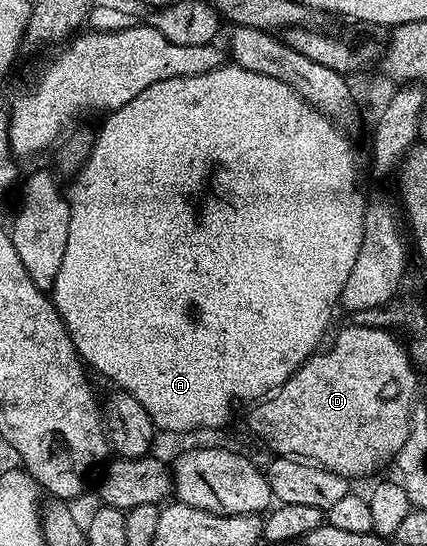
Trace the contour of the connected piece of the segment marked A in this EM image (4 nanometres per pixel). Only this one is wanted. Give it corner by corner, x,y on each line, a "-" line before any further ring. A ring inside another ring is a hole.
230,63
220,69
213,69
204,75
195,77
177,77
168,79
160,83
152,83
148,91
140,91
132,103
124,103
124,107
114,110
105,118
106,121
99,131
98,137
93,138
90,147
90,156
87,157
82,168
77,170
73,178
74,186
68,189
68,200
70,202
70,222
68,223
68,247
64,251
64,264
60,266
60,272
56,274
54,288
52,290
52,300
54,308
62,317
62,322
66,325
66,330
70,332
70,338
74,344
74,350
83,362
91,370
95,369
102,377
107,377
121,392
132,395
148,411
148,415
154,421
159,430
168,432
191,432
194,429
222,429
229,426
230,416
234,413
237,405
249,406
267,395
273,394
283,383
290,378
293,373
310,358
319,348
318,340
326,333
326,328
330,325
330,316
334,313
334,305
341,302
344,282
348,275
352,275
352,266
356,264
356,255
360,251
360,243
364,235
364,215
366,206
364,196
358,190
358,165
354,162
354,149
350,146
350,141
341,133
339,126
330,118
325,117
318,109
314,108
292,87
280,83
280,79
272,79
268,75
260,75
256,71
244,71
237,65

